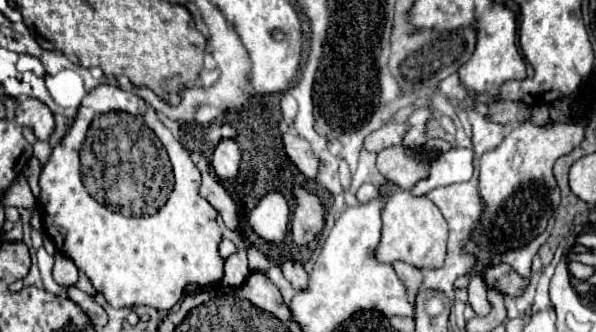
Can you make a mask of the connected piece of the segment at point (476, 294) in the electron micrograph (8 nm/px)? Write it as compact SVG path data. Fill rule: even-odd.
M473 275L467 289L469 289L469 305L473 307L475 315L487 315L491 305L487 301L487 285L485 285L485 281L479 275Z

